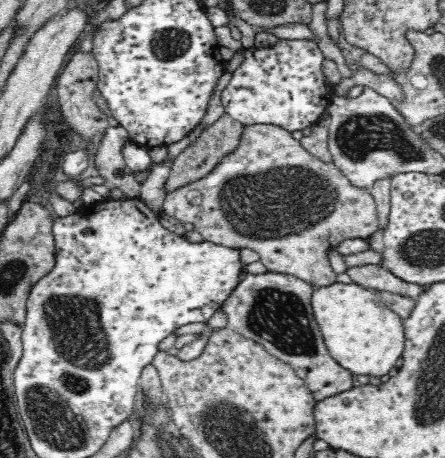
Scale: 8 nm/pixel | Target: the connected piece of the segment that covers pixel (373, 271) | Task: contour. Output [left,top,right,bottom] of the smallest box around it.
[346,264,429,299]

